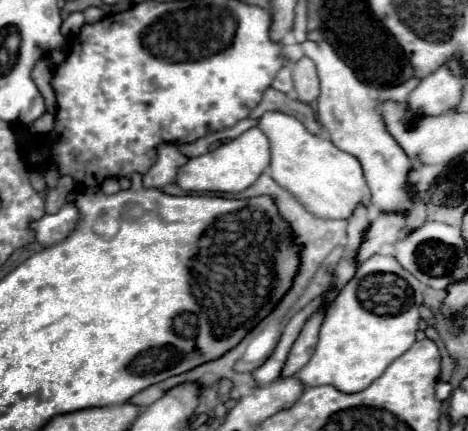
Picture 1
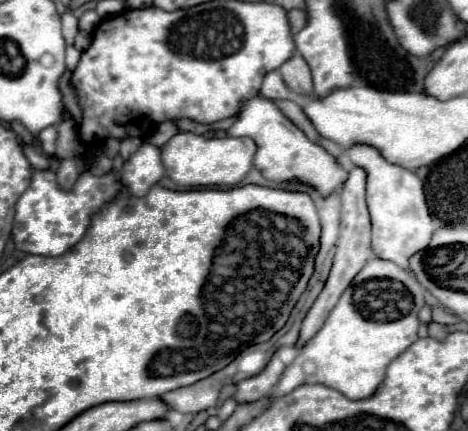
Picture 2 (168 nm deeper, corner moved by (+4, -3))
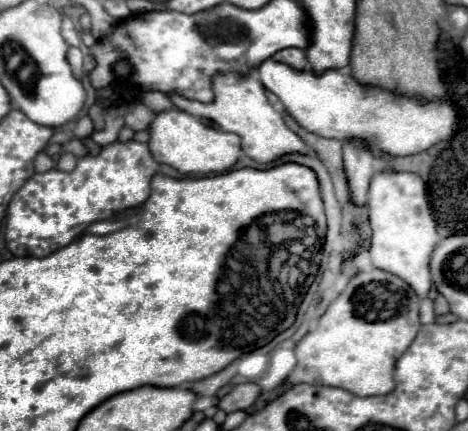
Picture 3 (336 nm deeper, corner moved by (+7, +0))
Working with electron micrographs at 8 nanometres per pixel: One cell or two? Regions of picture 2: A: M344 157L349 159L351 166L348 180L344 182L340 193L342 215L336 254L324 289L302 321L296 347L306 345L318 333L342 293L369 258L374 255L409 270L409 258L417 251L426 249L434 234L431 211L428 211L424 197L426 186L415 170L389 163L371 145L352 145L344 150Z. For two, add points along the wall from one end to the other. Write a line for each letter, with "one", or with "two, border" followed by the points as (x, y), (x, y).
A: two, border (351, 165), (359, 166), (365, 172), (364, 194), (370, 220), (370, 246), (374, 254)

